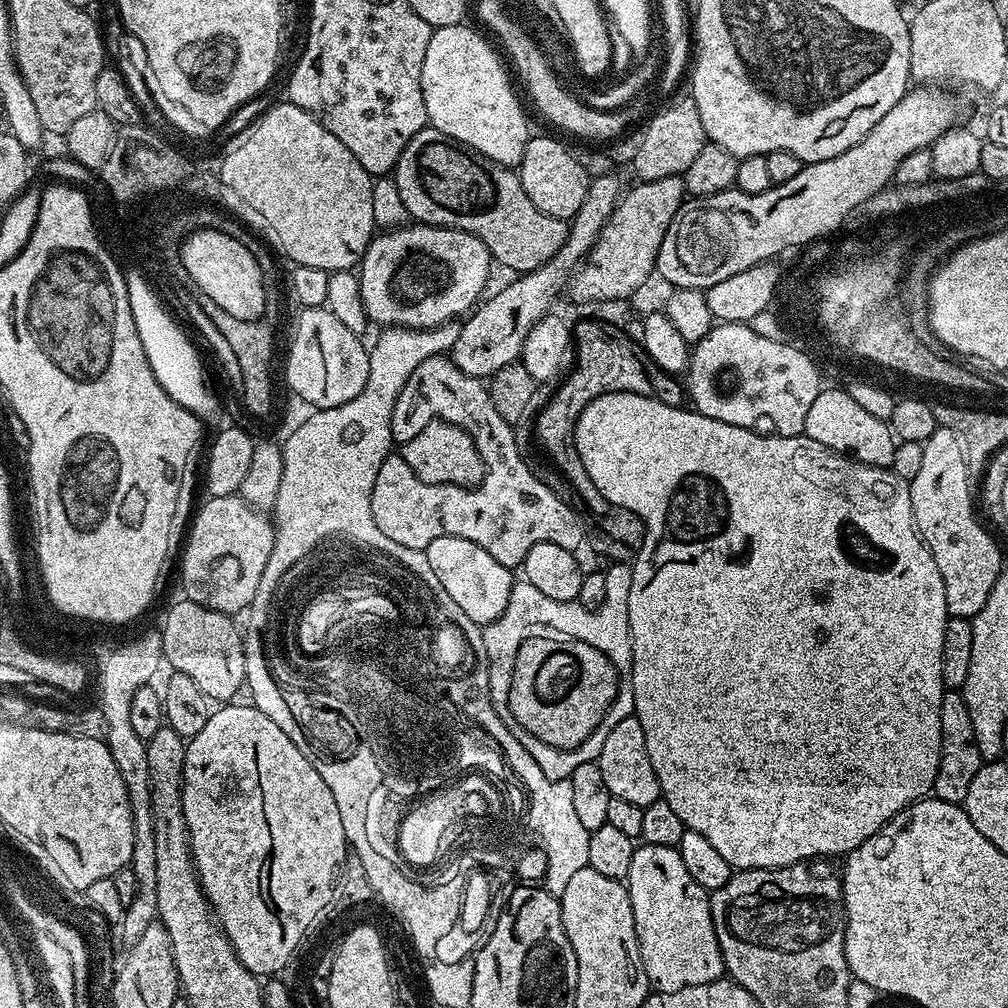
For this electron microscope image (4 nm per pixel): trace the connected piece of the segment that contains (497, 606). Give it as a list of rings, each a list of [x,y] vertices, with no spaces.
[[[434,538],[426,551],[438,582],[446,590],[446,594],[454,598],[454,602],[458,602],[458,606],[466,613],[466,618],[483,626],[494,622],[504,613],[512,594],[513,569],[502,566],[502,562],[494,562],[494,558],[490,558],[490,554],[482,550],[482,546],[466,538]]]

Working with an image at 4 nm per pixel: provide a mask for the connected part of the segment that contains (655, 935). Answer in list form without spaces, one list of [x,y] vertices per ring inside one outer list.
[[[645,843],[637,846],[626,887],[634,910],[642,966],[655,991],[677,992],[725,975],[722,950],[710,914],[710,893],[690,878],[679,847]]]

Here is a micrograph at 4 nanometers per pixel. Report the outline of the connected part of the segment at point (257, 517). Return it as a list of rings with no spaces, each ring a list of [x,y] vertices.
[[[239,494],[214,496],[205,501],[200,513],[197,516],[195,513],[187,529],[186,543],[182,548],[184,561],[180,564],[180,584],[184,587],[183,599],[193,600],[198,606],[206,606],[215,612],[243,613],[251,605],[254,594],[262,582],[262,572],[266,569],[267,559],[270,558],[276,541],[276,528],[271,519],[267,520],[268,516],[263,511],[252,508]]]

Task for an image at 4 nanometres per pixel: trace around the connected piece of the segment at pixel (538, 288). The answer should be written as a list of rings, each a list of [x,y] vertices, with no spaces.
[[[611,174],[593,179],[589,183],[586,198],[582,202],[578,214],[572,217],[568,225],[566,242],[562,242],[562,250],[558,250],[558,254],[554,254],[554,258],[550,258],[550,262],[538,266],[533,272],[525,272],[512,278],[512,281],[505,288],[498,289],[492,297],[489,295],[487,299],[472,309],[467,319],[460,324],[458,342],[454,342],[450,353],[450,358],[456,363],[458,370],[471,376],[490,378],[495,372],[502,370],[502,366],[510,366],[520,360],[520,351],[526,342],[526,336],[530,334],[530,330],[534,330],[534,326],[540,319],[553,311],[552,303],[559,298],[560,291],[563,293],[567,289],[568,281],[571,280],[573,272],[588,259],[588,254],[596,245],[596,239],[600,236],[600,232],[606,226],[606,222],[612,216],[617,204],[620,203],[622,188],[620,192],[620,184],[615,178],[616,176]]]

